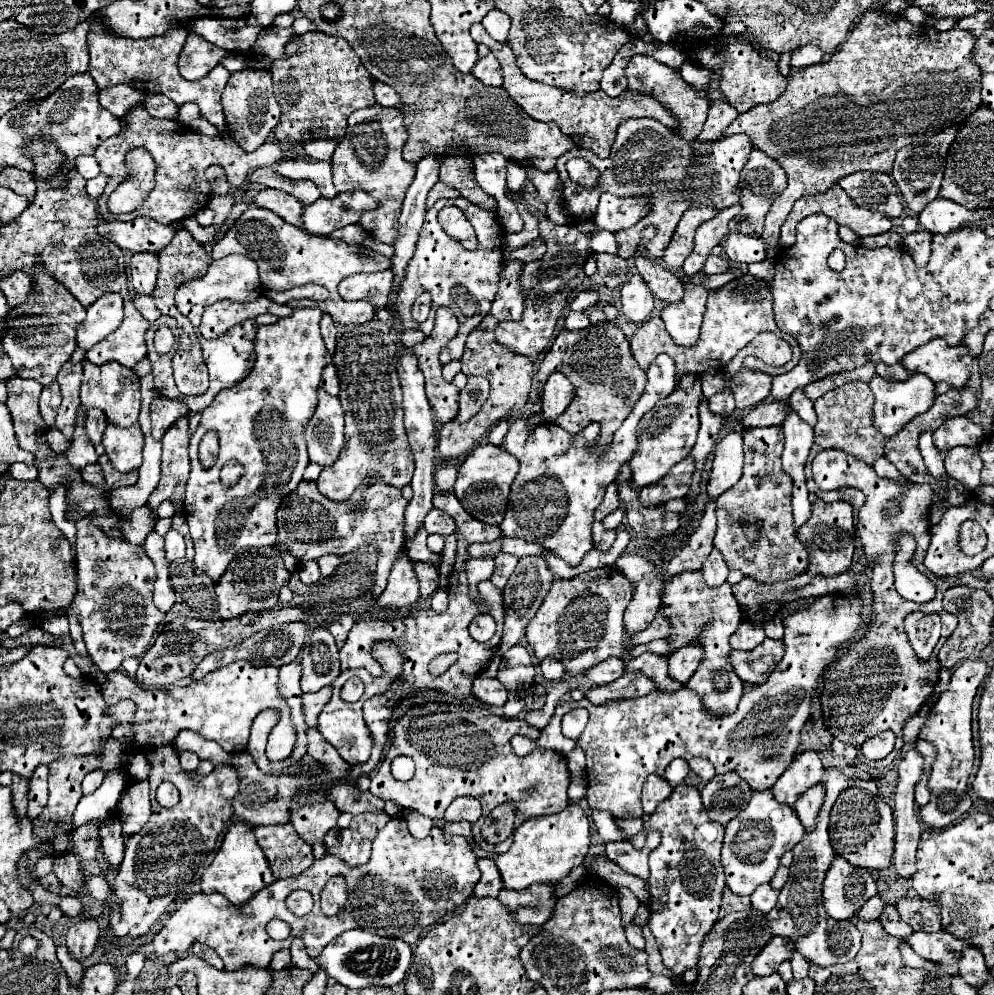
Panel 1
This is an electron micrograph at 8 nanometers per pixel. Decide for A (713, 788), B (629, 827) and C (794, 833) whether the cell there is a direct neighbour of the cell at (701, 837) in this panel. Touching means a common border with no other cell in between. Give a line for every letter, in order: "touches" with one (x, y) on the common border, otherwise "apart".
A: touches (707, 812)
B: touches (639, 832)
C: touches (720, 857)

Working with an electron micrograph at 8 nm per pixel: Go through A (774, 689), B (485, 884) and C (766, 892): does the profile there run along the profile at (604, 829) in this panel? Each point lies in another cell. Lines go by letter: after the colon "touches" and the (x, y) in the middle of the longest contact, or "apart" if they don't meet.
A: touches (605, 811)
B: apart
C: apart

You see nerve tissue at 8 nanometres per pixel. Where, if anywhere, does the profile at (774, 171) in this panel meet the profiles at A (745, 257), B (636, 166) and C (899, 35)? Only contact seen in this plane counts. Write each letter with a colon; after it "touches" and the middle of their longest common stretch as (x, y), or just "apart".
A: touches (744, 233)
B: touches (740, 177)
C: touches (777, 163)

